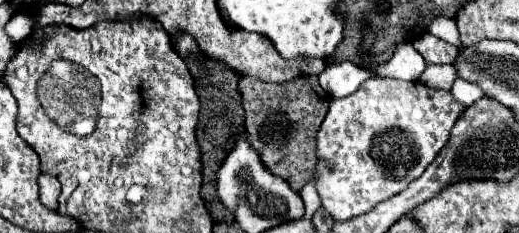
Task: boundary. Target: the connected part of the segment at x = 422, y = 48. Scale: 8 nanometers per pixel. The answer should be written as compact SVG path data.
M423 33L421 37L417 37L413 41L415 49L423 55L423 59L431 65L431 63L453 63L453 59L457 57L457 47L431 35L431 33Z

